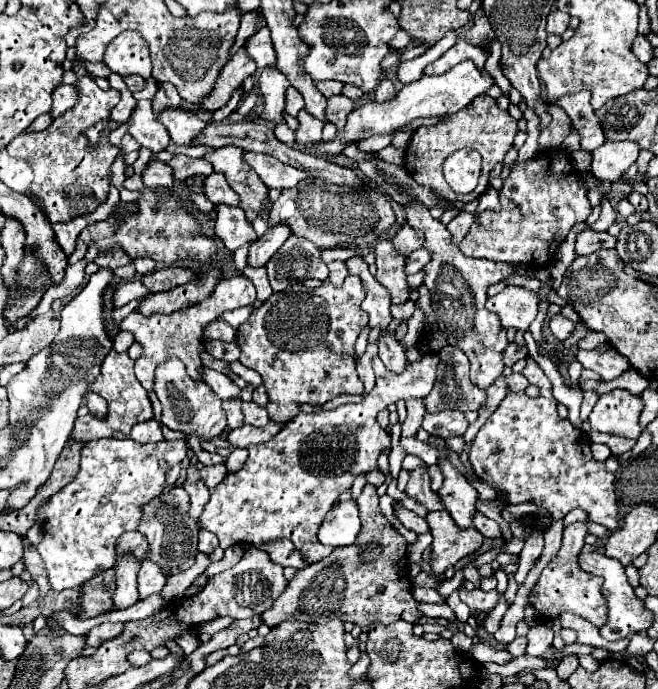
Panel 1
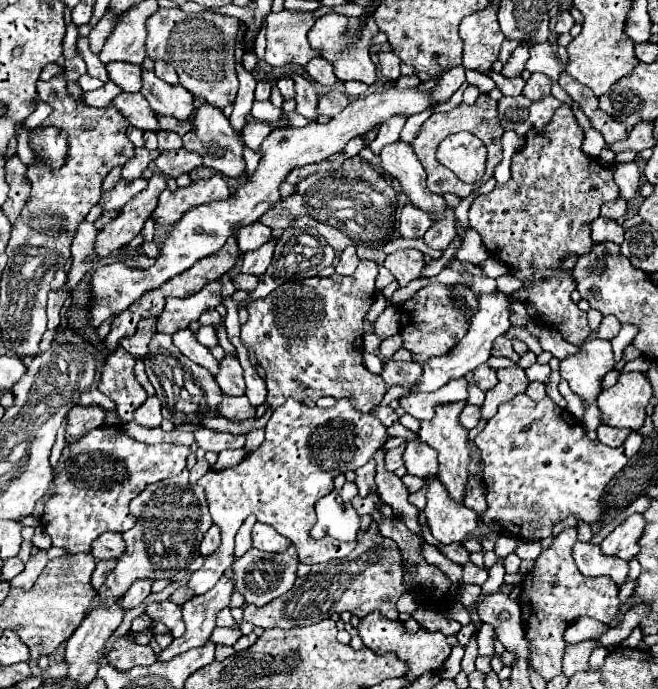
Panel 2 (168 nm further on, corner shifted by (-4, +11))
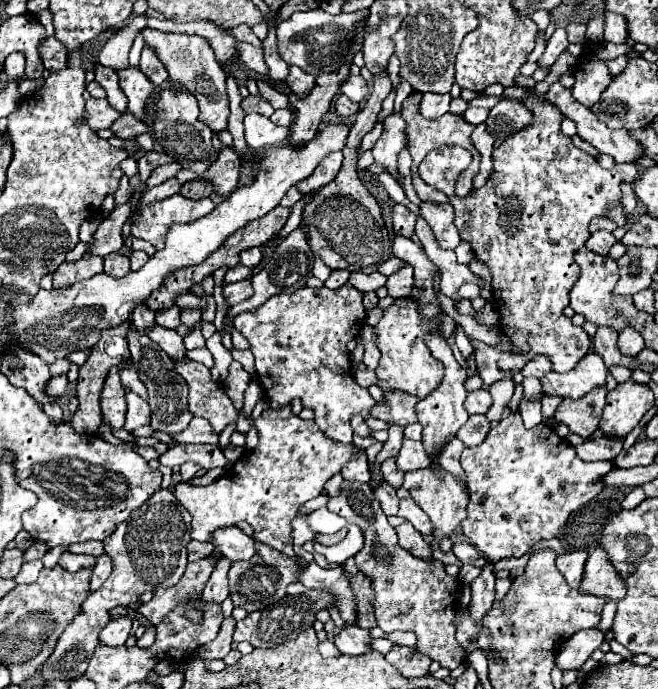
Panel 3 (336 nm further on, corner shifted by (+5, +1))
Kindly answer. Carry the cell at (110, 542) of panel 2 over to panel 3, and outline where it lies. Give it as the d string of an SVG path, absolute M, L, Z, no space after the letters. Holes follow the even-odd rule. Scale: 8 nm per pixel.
M64 552L58 560L58 564L68 570L68 572L76 572L80 568L92 568L94 556L86 556L86 554L72 554L72 552Z

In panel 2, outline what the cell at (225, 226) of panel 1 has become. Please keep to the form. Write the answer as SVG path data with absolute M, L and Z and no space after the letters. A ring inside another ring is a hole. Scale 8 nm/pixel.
M257 222L257 224L249 224L249 226L237 226L237 230L233 232L241 252L249 252L251 248L259 248L261 244L265 244L271 238L271 228Z

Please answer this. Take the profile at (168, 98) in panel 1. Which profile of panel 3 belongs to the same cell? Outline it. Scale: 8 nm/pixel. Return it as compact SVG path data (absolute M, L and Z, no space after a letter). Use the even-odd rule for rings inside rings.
M144 46L144 50L142 50L140 70L142 70L156 86L160 86L160 84L168 78L168 72L164 70L162 60L156 56L156 52L152 52L150 46Z

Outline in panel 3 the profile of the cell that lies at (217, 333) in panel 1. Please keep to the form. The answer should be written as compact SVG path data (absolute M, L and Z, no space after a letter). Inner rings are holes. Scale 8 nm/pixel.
M182 308L180 322L186 326L194 326L196 322L200 322L200 308Z

